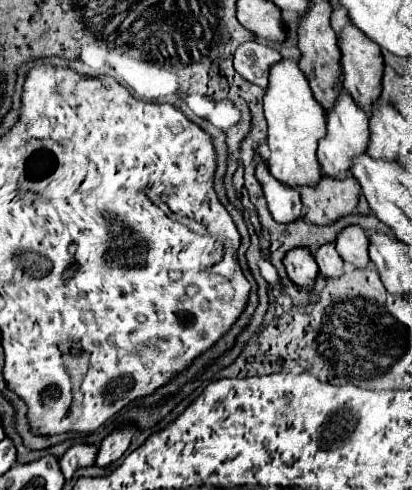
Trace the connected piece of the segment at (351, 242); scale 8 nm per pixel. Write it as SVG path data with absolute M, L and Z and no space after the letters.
M348 225L338 233L336 251L354 267L368 265L368 237L360 225Z

